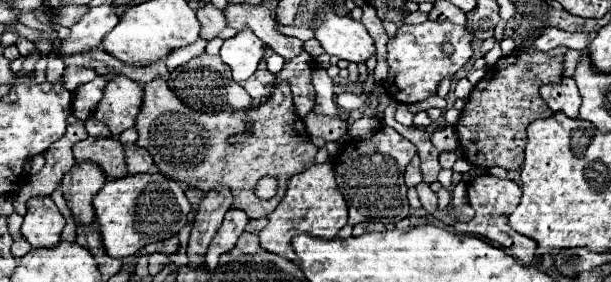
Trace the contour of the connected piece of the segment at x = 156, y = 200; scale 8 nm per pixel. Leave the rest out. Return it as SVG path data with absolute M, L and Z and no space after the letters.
M137 173L121 179L109 179L93 199L93 207L101 227L105 251L117 259L135 255L147 243L165 241L177 235L187 223L187 215L191 211L181 185L161 173Z

